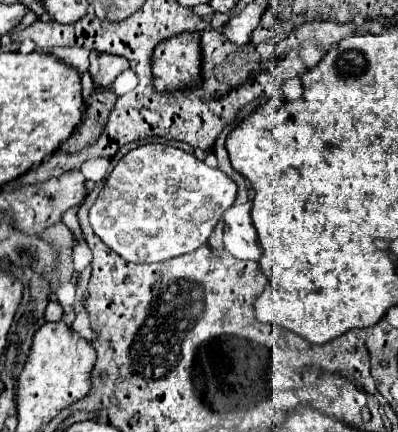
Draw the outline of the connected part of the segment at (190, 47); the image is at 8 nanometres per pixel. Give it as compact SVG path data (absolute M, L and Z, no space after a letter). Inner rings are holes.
M180 34L160 42L152 56L156 90L166 92L200 86L200 60L200 38L196 34Z

